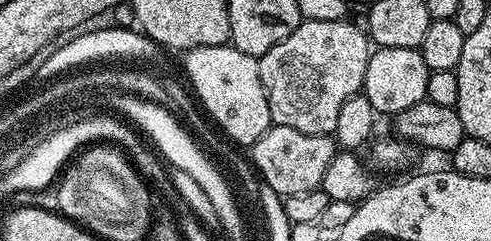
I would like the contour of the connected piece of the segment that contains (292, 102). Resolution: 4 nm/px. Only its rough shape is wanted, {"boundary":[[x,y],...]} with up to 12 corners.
{"boundary":[[301,21],[258,59],[273,124],[332,135],[370,40]]}

